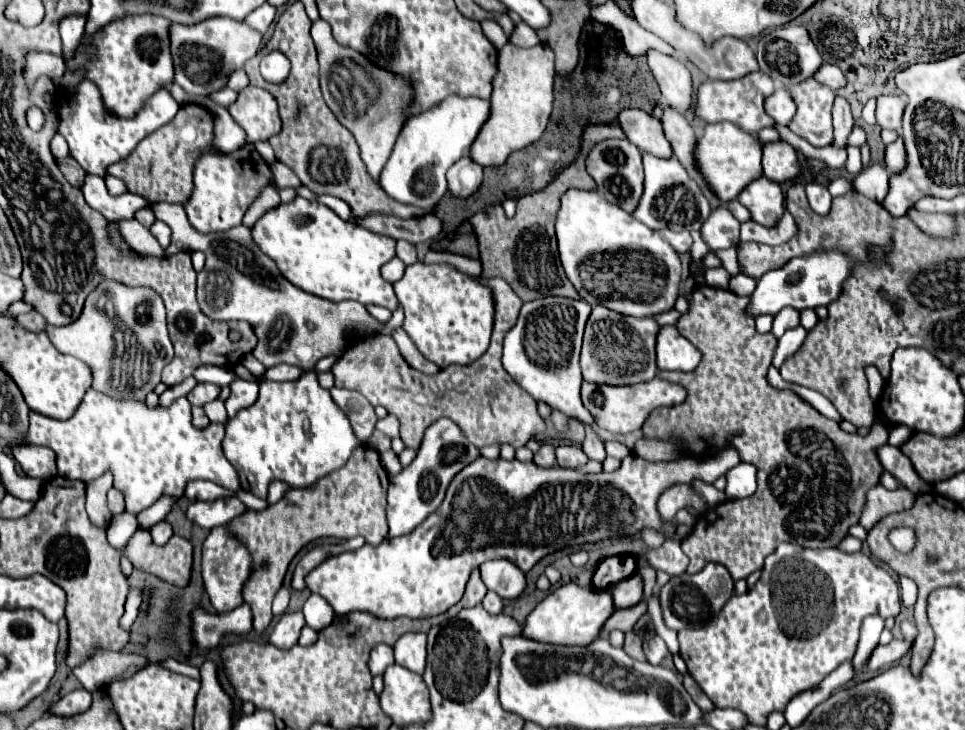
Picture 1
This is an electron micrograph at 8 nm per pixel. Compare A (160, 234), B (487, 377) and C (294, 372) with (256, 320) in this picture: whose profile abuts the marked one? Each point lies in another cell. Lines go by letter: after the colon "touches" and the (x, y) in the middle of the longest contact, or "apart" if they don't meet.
A: touches (171, 231)
B: touches (357, 340)
C: touches (288, 364)

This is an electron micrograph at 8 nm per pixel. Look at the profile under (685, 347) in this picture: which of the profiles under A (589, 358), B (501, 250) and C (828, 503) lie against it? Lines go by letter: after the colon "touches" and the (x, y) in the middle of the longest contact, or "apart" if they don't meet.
A: touches (654, 349)
B: apart
C: touches (693, 345)

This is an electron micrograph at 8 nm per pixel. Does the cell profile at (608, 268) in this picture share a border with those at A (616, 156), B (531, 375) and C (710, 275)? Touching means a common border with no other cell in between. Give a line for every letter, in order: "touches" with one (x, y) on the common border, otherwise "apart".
A: touches (611, 202)
B: touches (586, 301)
C: apart

